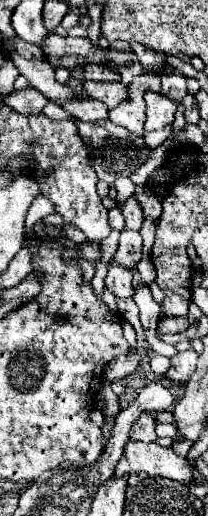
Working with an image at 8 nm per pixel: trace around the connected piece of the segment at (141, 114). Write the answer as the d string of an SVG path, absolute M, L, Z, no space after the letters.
M143 73L143 75L137 75L133 79L133 83L127 87L127 101L119 103L115 109L109 111L109 119L115 123L115 125L121 125L125 129L129 129L131 133L135 135L141 135L143 133L143 123L145 123L145 101L143 101L143 93L151 89L151 91L161 91L161 79L157 73Z

